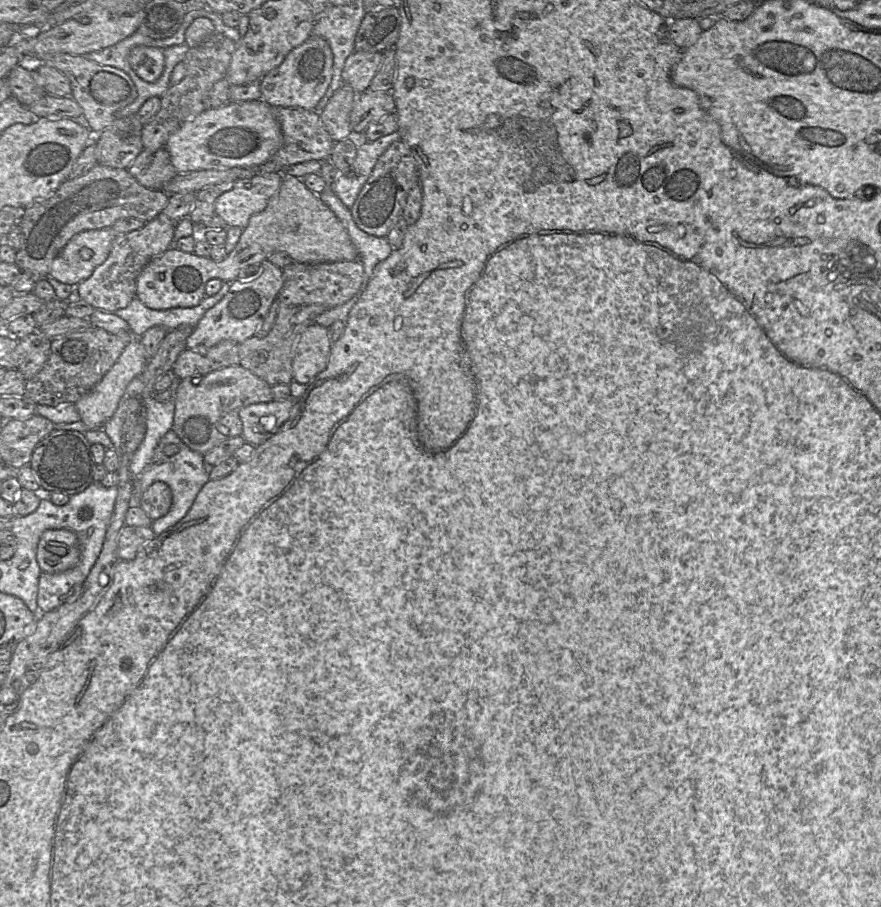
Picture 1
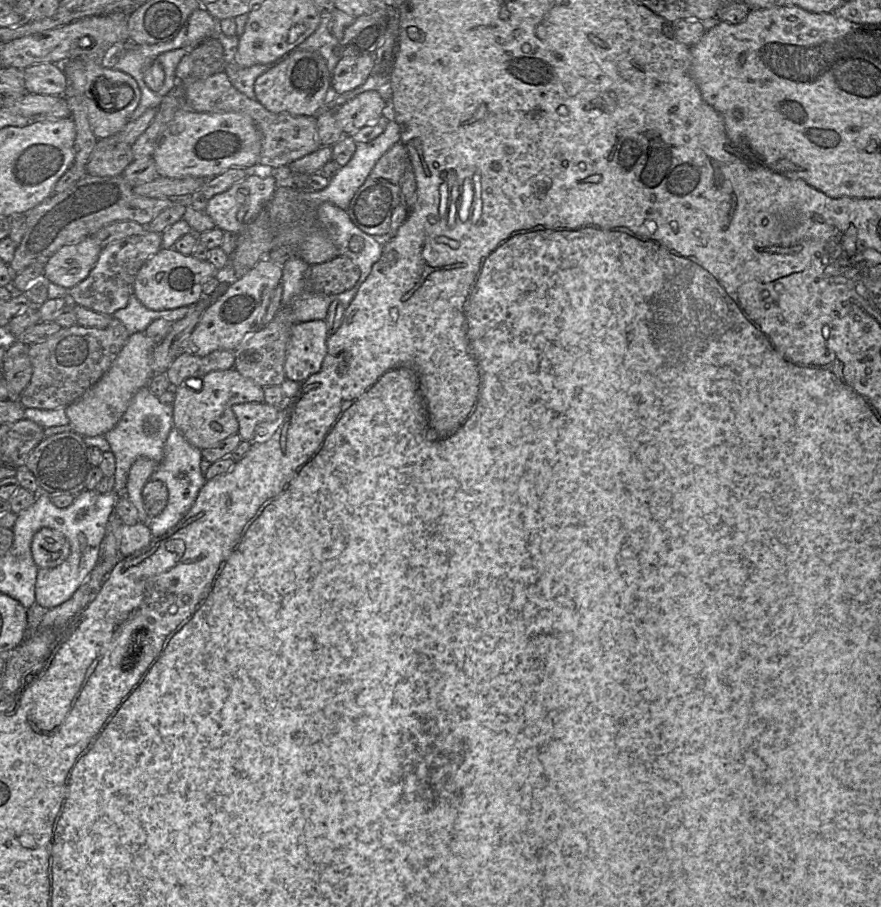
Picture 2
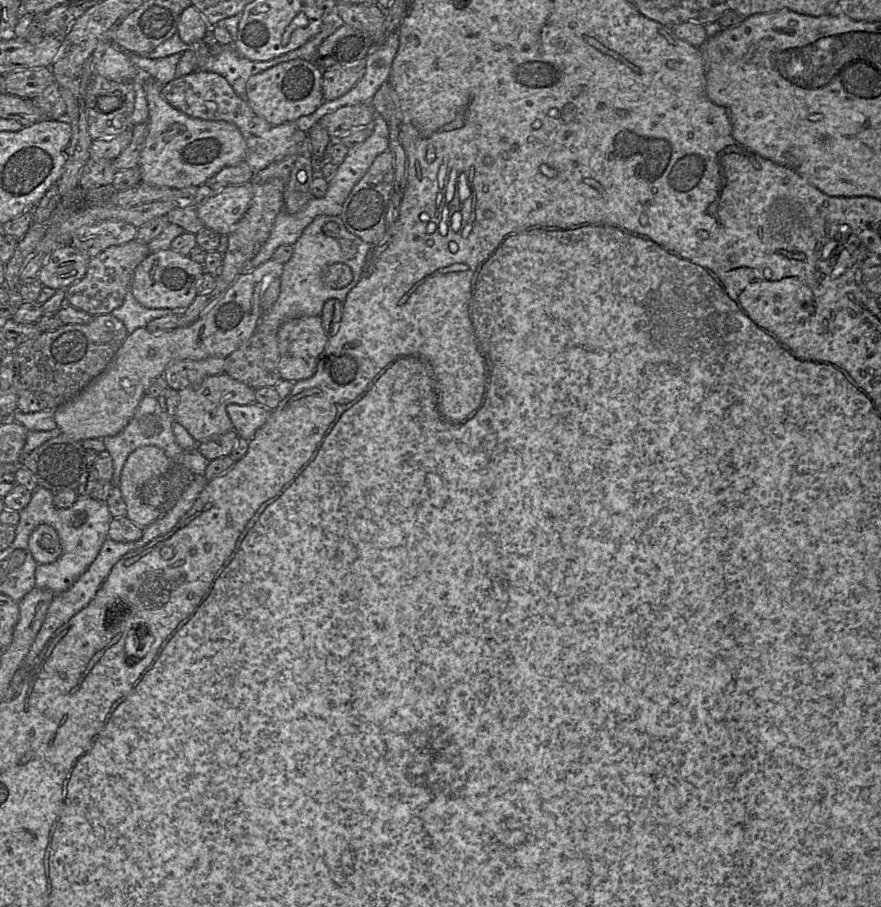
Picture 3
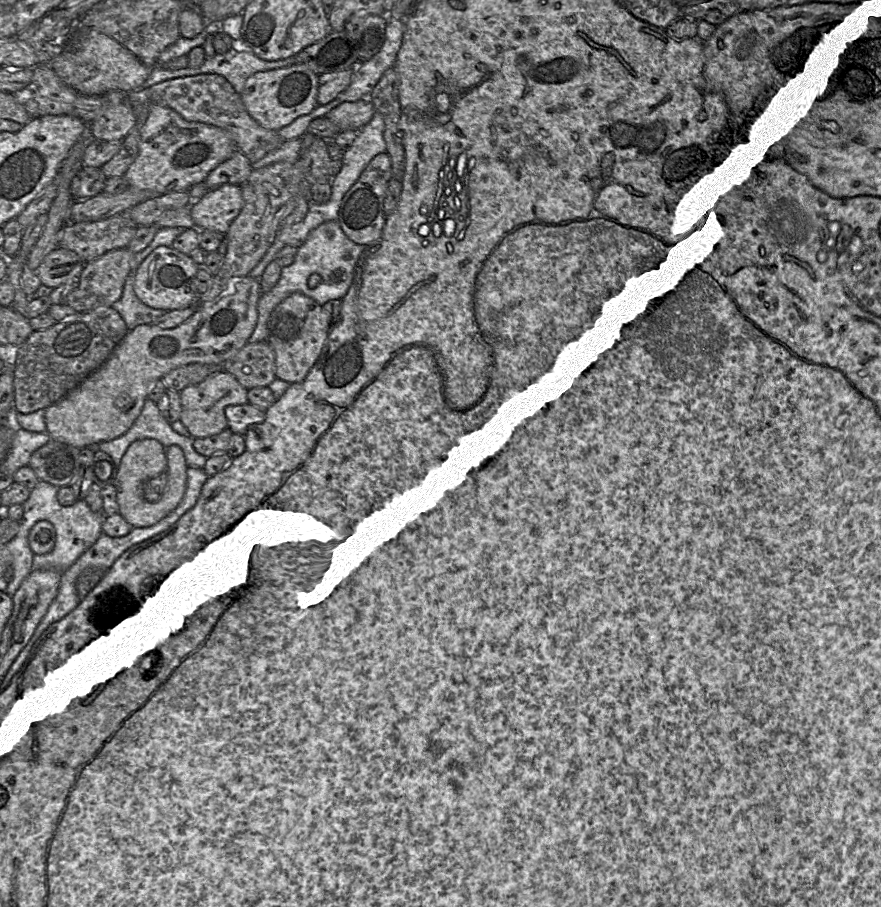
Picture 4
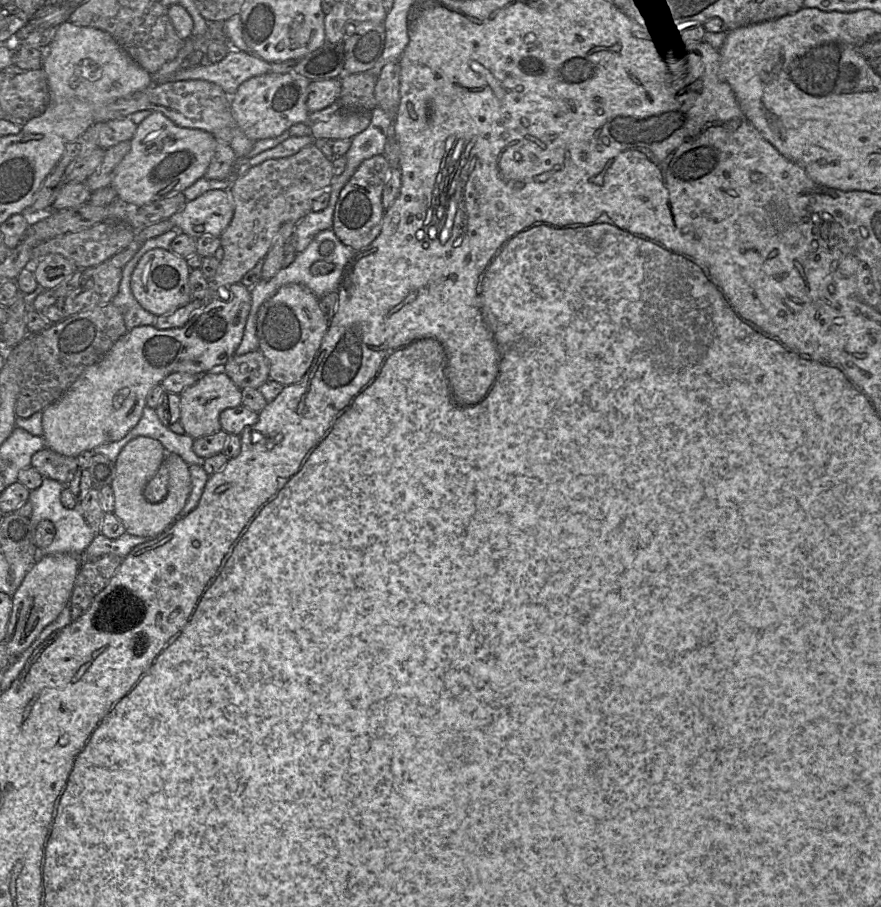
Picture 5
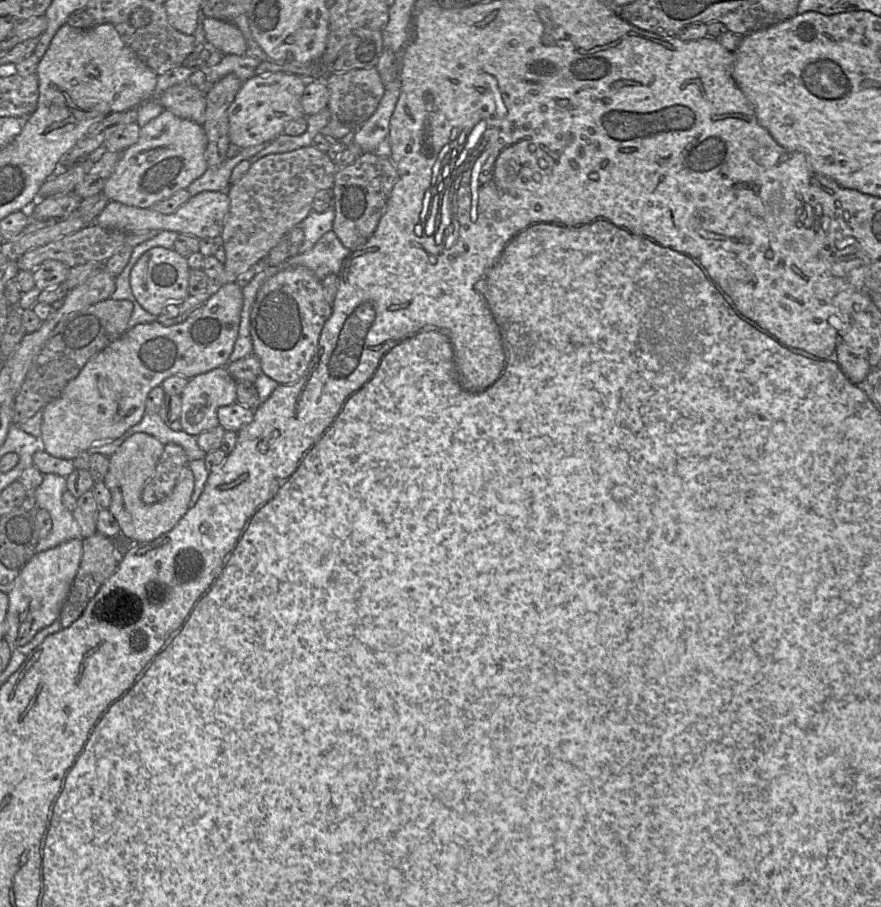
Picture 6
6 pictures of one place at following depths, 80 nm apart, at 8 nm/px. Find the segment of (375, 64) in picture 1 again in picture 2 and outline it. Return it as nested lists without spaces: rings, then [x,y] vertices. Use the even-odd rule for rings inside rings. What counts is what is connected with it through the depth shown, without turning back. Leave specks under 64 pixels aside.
[[[373,54],[340,59],[331,74],[331,92],[337,96],[349,93],[362,85],[374,72]]]

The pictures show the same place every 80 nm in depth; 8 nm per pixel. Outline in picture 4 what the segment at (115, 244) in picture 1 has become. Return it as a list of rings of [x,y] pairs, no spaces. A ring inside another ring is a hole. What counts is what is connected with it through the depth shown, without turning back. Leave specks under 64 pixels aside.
[[[126,247],[110,250],[100,257],[85,263],[78,279],[78,286],[66,297],[65,303],[76,312],[88,312],[97,307],[112,306],[123,293],[126,278],[133,268],[135,254]]]

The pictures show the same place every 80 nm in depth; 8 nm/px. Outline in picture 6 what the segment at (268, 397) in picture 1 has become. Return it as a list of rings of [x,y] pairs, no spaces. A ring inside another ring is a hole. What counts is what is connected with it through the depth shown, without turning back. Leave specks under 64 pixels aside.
[[[217,367],[190,378],[180,394],[182,405],[179,421],[183,431],[198,436],[220,425],[217,411],[220,407],[237,401],[236,385],[237,381],[229,374],[226,367]]]

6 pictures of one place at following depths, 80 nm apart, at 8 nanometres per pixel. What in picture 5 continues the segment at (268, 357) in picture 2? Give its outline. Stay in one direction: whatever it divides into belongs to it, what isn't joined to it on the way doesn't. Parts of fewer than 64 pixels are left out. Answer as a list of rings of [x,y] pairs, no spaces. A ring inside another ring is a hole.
[[[260,349],[243,355],[233,355],[223,366],[223,371],[240,389],[259,388],[269,379],[269,364]]]

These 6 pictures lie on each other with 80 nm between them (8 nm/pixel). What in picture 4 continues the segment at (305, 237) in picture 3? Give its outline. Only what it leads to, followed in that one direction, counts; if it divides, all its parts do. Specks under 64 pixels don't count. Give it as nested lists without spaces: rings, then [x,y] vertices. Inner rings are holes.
[[[337,220],[325,222],[313,229],[305,242],[297,249],[293,263],[282,268],[277,284],[268,292],[261,293],[257,304],[257,323],[248,342],[267,340],[268,320],[272,311],[293,293],[302,293],[320,305],[333,299],[341,300],[353,281],[355,266],[364,248],[365,246],[354,243],[345,235]],[[312,274],[320,275],[321,282],[316,287],[309,288],[308,278]]]

